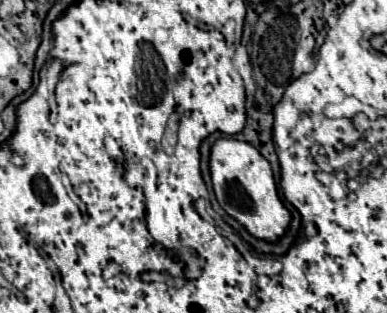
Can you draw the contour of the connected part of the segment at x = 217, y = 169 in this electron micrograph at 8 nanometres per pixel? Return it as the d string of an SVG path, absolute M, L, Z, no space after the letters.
M219 138L211 146L209 170L215 198L229 216L239 220L255 238L275 242L279 236L283 236L289 226L291 214L279 200L271 166L261 156L261 152L257 152L257 148L237 138Z

